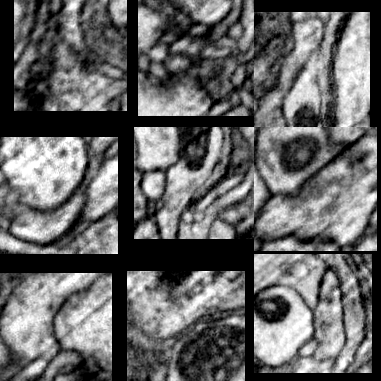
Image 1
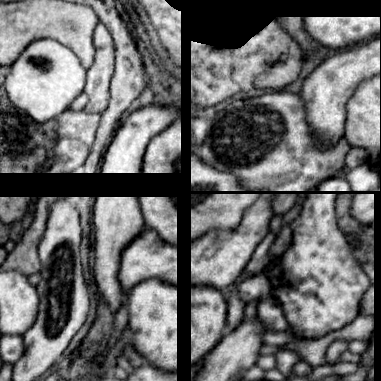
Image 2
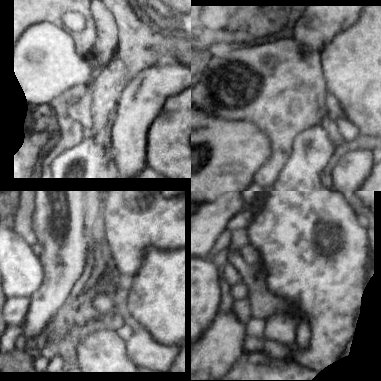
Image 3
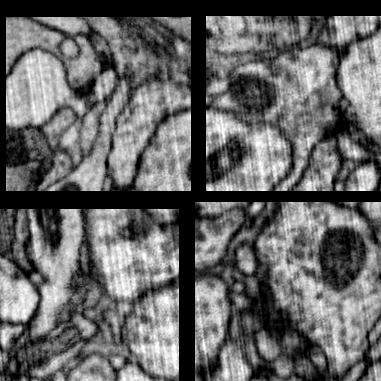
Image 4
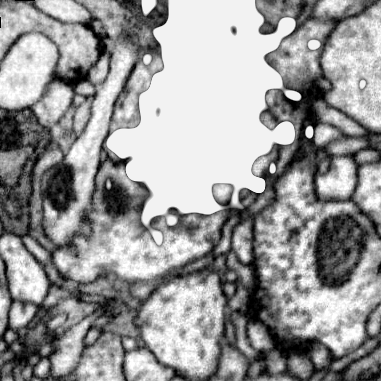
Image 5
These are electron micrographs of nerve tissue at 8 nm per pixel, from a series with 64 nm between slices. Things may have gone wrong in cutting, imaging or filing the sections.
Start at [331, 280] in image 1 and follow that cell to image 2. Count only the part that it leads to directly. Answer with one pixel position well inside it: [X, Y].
[98, 76]

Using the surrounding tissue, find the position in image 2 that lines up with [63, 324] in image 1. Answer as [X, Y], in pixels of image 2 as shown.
[355, 110]

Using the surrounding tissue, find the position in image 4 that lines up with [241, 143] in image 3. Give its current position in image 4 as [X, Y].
[257, 154]

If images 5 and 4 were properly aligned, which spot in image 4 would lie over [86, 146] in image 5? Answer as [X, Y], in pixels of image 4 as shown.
[91, 162]

